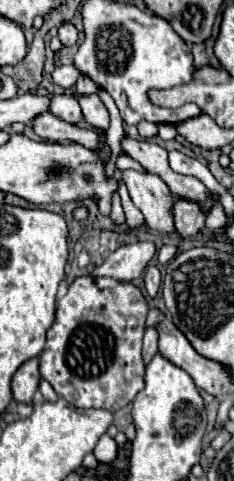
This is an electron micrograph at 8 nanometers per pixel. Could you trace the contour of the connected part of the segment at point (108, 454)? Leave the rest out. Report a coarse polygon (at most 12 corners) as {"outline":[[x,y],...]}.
{"outline":[[103,434],[95,446],[97,462],[111,464],[117,458],[117,442]]}

